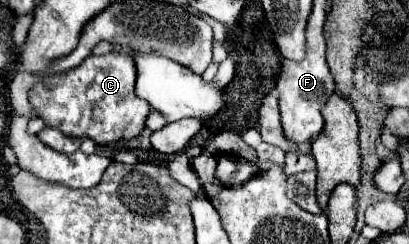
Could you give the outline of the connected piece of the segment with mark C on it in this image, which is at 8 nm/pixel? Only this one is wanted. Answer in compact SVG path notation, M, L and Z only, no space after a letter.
M109 52L103 56L89 56L89 58L85 58L85 62L81 62L81 66L61 72L61 74L51 74L49 78L37 82L29 92L29 102L37 110L37 116L47 122L47 126L59 128L67 136L91 138L97 144L109 144L109 142L117 142L117 140L135 138L145 128L149 104L145 100L137 98L133 90L135 90L133 58L129 54Z

